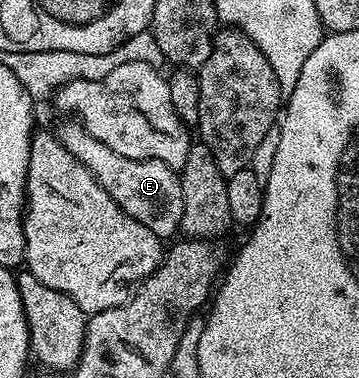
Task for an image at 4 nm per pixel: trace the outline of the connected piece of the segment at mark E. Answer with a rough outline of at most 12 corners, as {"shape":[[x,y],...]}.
{"shape":[[77,120],[56,129],[118,206],[157,237],[182,224],[178,173],[116,155]]}

